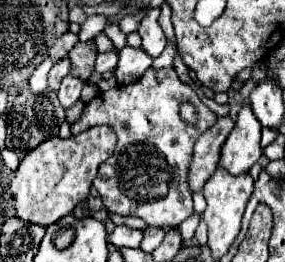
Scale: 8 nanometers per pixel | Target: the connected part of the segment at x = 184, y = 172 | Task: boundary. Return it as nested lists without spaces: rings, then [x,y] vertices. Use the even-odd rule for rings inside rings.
[[[173,67],[147,69],[145,75],[133,85],[115,85],[97,93],[85,107],[79,121],[71,125],[71,135],[95,127],[107,125],[115,129],[117,145],[113,155],[101,163],[93,187],[99,191],[107,211],[117,215],[135,215],[149,227],[177,227],[193,213],[191,189],[189,189],[189,163],[193,159],[193,145],[197,137],[217,121],[217,115],[209,111],[197,97],[197,93],[185,85]],[[181,103],[193,103],[199,113],[197,125],[187,125],[179,117]]]

